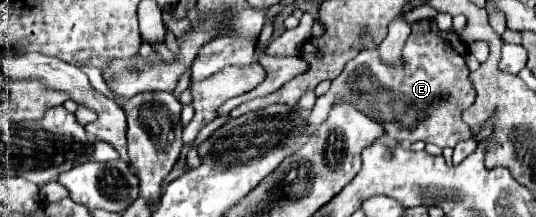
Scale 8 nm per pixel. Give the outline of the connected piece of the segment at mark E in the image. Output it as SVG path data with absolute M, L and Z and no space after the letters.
M434 19L416 21L404 45L404 67L392 69L380 61L376 51L360 51L344 65L338 79L332 81L330 91L316 99L308 117L310 133L314 131L312 127L326 121L336 103L348 103L366 117L380 121L386 135L400 145L408 147L416 141L424 141L442 149L454 147L460 139L470 137L470 127L460 119L460 113L474 101L474 89L468 81L470 71L462 59L464 51L462 39L456 33L440 31Z

